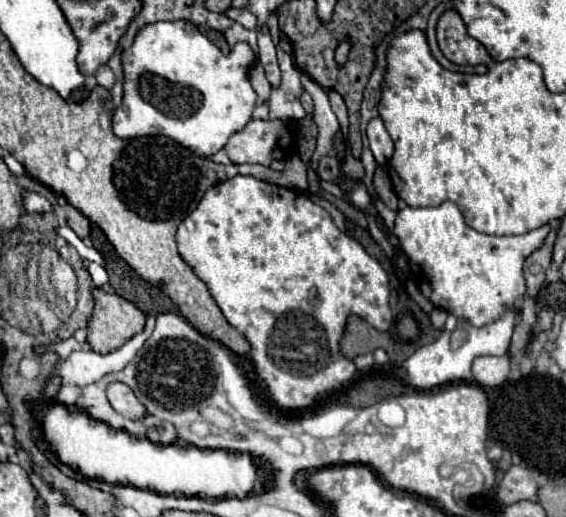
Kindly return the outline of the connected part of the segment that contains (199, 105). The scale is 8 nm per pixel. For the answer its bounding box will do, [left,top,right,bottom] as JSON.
[113,21,257,157]

